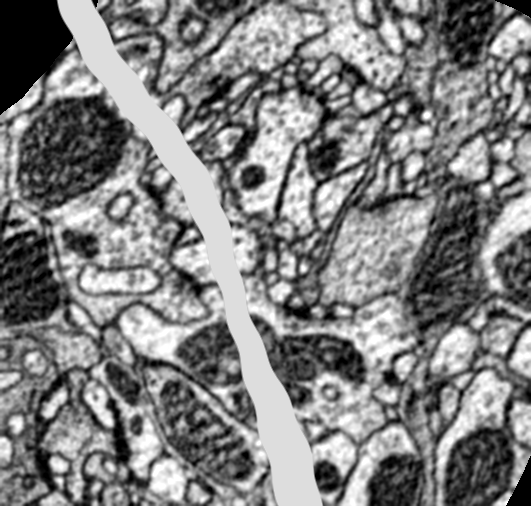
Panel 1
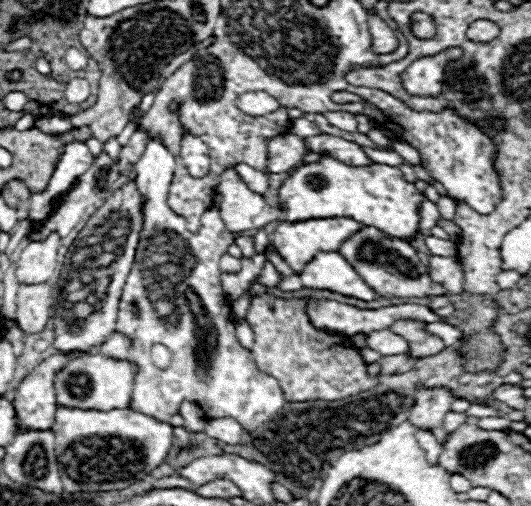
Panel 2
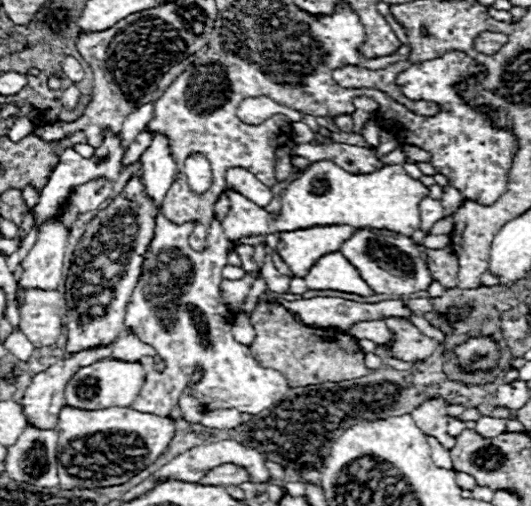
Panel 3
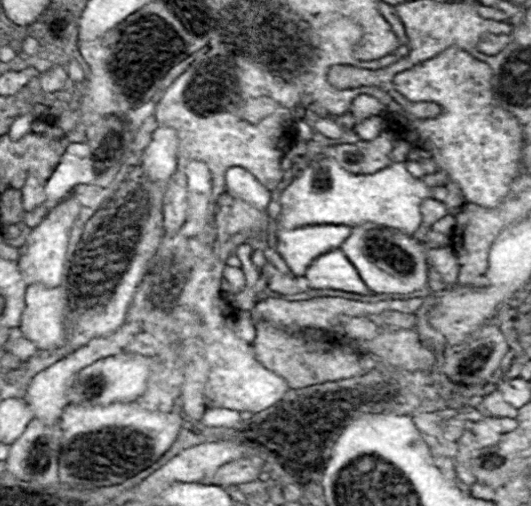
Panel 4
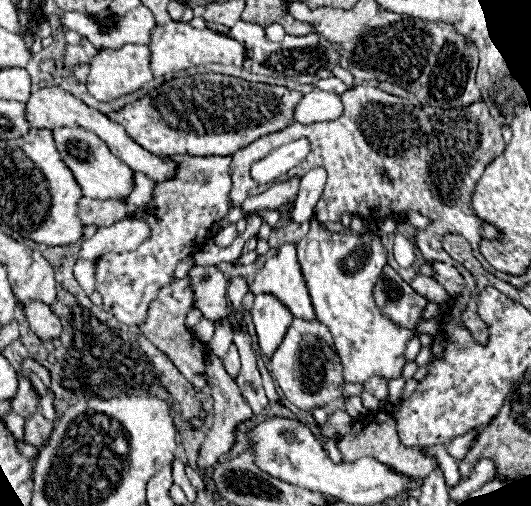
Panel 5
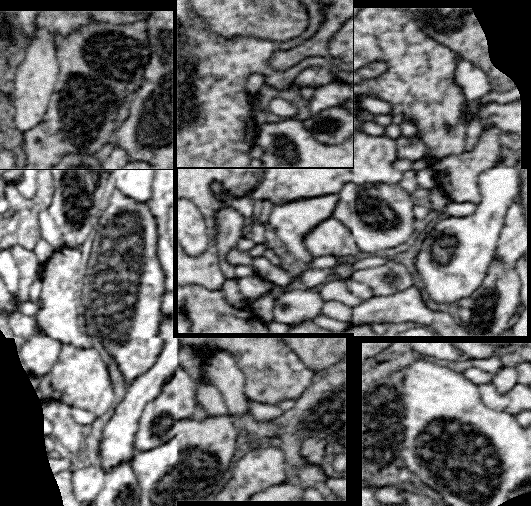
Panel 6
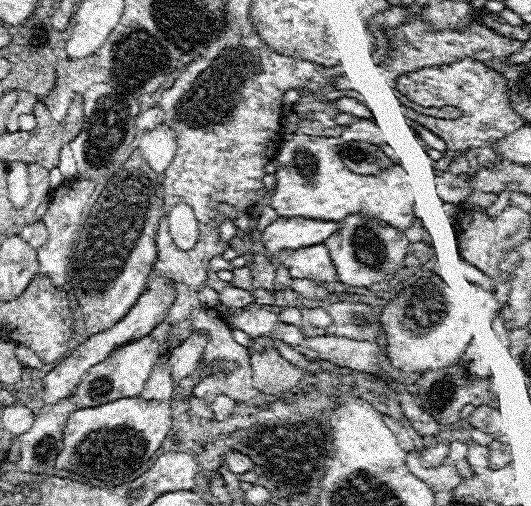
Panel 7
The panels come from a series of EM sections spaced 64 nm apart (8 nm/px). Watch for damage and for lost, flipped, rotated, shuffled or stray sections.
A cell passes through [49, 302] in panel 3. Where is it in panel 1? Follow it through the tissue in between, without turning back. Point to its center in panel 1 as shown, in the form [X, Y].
[197, 493]

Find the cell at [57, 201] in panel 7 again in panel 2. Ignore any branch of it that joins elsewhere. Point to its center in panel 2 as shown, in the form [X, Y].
[35, 266]

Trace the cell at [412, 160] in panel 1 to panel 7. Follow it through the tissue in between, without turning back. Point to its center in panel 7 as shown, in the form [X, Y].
[311, 319]

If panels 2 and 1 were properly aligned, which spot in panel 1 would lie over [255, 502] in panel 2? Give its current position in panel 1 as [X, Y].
[474, 362]

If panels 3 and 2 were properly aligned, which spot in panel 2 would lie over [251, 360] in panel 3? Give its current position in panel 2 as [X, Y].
[252, 363]

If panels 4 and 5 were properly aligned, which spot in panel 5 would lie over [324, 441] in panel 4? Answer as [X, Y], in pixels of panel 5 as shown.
[113, 384]

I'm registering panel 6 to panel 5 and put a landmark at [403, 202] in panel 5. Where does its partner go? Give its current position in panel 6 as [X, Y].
[236, 100]

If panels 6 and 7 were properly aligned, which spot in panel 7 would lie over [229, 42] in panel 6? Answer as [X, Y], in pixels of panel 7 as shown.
[276, 53]

